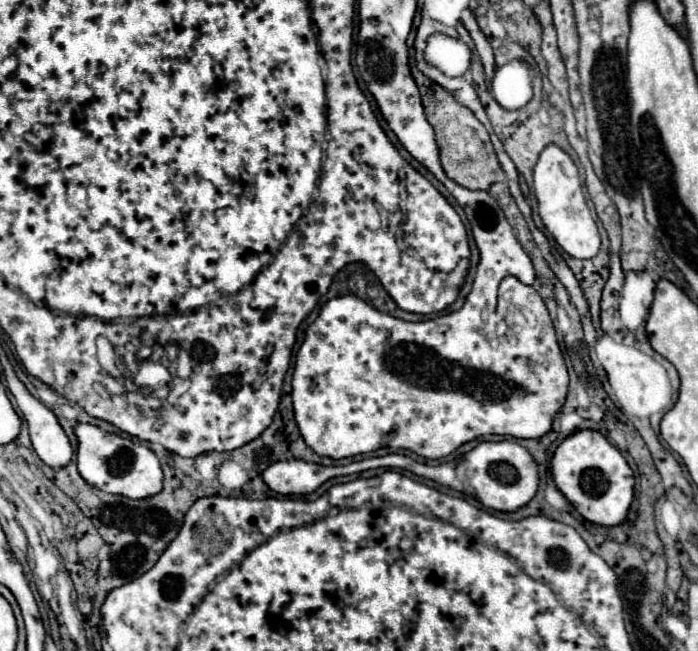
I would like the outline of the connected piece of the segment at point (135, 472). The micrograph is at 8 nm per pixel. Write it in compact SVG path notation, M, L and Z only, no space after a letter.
M78 423L74 427L74 433L78 437L78 451L76 451L78 473L88 485L104 493L124 495L130 499L146 499L162 491L160 463L156 455L142 443L128 437L120 437L116 433L102 431L100 427L90 423Z

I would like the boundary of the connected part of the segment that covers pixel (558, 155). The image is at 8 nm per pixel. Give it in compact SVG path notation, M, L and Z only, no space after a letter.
M548 145L534 167L534 195L538 199L538 215L544 223L544 227L550 231L554 241L576 259L592 259L600 249L600 235L598 227L590 215L590 209L586 205L578 169L572 163L570 155L566 155L556 145Z

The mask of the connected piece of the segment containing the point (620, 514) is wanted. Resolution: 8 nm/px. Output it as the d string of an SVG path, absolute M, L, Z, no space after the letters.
M580 429L568 435L554 451L550 471L556 487L566 495L574 509L592 523L618 525L626 519L634 499L634 473L622 453L594 429Z

